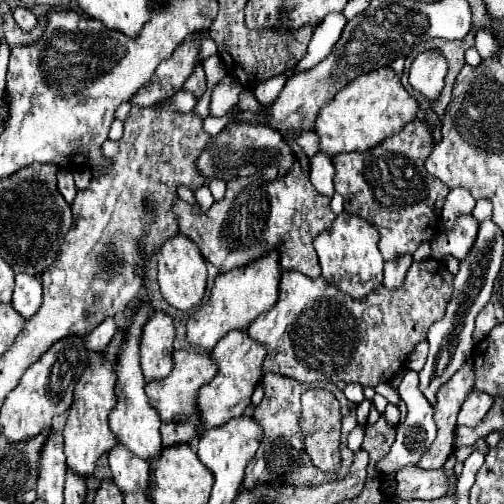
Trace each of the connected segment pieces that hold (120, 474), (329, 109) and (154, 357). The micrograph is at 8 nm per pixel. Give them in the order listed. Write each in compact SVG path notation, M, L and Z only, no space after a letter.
M120 442L108 452L108 466L112 470L112 478L124 492L142 490L148 494L150 482L150 464L138 456L134 456Z
M380 68L358 76L344 86L330 104L326 104L316 118L316 134L320 136L320 150L328 156L342 152L366 152L378 146L384 138L400 132L402 126L416 118L418 104L400 84L400 76L392 68Z
M152 312L142 330L140 368L146 382L166 378L172 370L174 350L174 322L164 312Z

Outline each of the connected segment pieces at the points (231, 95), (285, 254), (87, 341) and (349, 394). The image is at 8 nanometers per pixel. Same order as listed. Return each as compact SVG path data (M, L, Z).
M230 76L222 78L214 90L212 90L212 102L210 102L210 116L224 116L234 104L240 100L242 86L238 86Z
M294 158L292 170L280 180L266 182L256 176L246 176L230 180L226 186L224 200L212 204L208 212L202 212L198 204L190 206L182 200L174 204L180 232L198 244L202 256L214 264L218 272L246 266L278 248L280 266L284 270L298 270L310 278L320 276L320 264L312 242L322 230L332 226L336 216L330 210L330 198L318 194L298 158Z
M104 320L90 336L84 338L84 346L88 350L102 350L102 348L106 348L110 344L112 336L116 334L116 328L118 326L116 326L114 320Z
M348 384L348 386L344 388L344 394L346 394L346 398L348 398L350 402L354 402L354 404L360 404L360 402L364 400L362 386L358 386L358 384Z

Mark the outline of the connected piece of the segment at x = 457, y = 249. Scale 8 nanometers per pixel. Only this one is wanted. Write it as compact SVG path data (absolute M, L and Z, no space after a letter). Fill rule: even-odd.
M470 214L460 216L452 230L436 236L432 244L432 258L442 260L444 256L454 256L458 260L466 258L468 250L472 248L478 234L478 220Z

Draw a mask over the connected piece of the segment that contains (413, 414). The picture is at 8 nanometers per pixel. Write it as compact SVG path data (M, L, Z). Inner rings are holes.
M406 370L404 372L402 384L398 388L398 394L406 402L408 414L406 414L406 420L400 422L398 428L396 428L396 440L394 440L390 452L382 460L378 460L378 464L374 464L374 470L376 472L384 472L384 474L394 474L396 468L404 468L408 464L418 464L422 454L428 450L428 446L436 438L436 424L434 424L434 418L432 418L432 406L422 396L422 392L418 388L418 372L414 372L414 370Z

